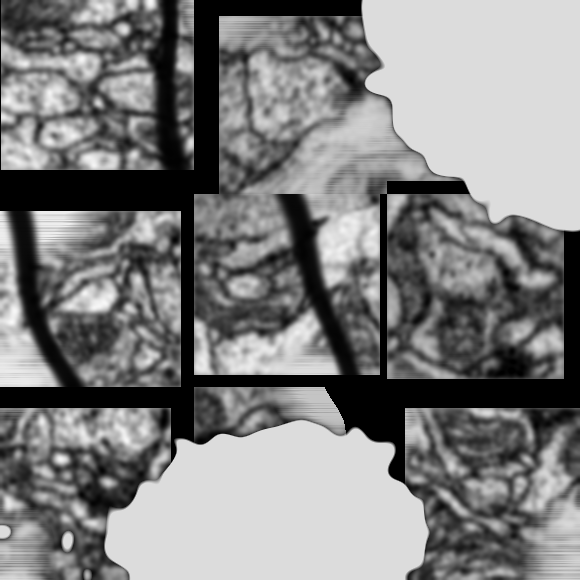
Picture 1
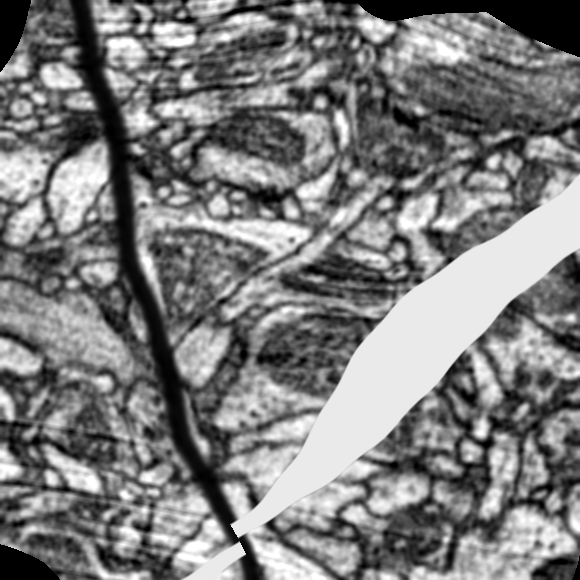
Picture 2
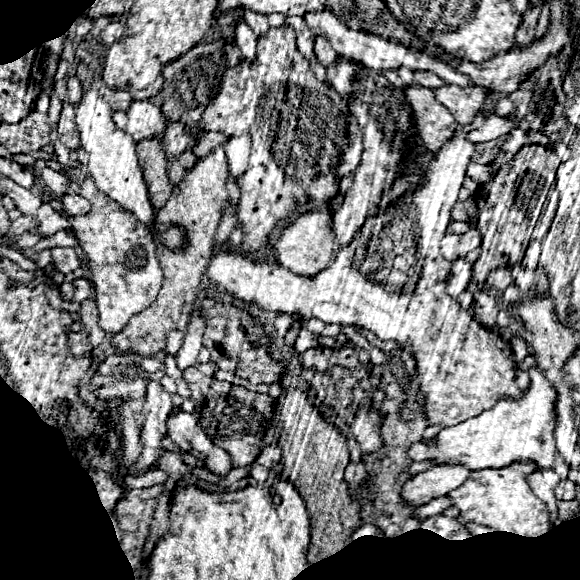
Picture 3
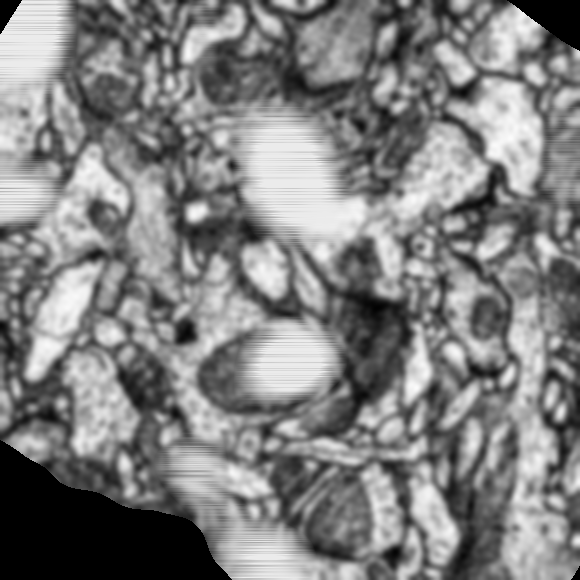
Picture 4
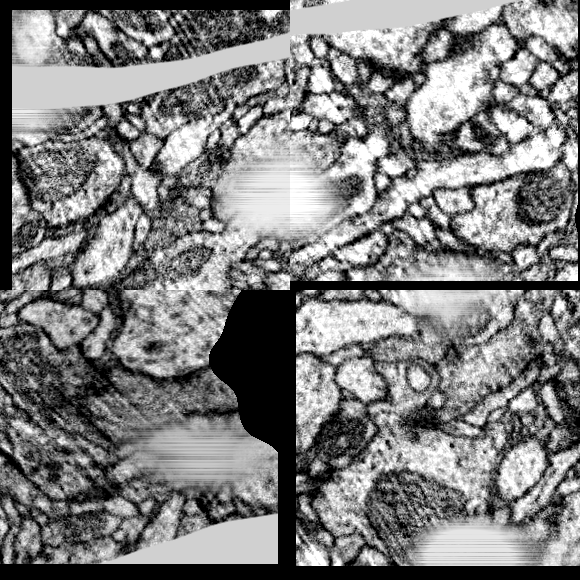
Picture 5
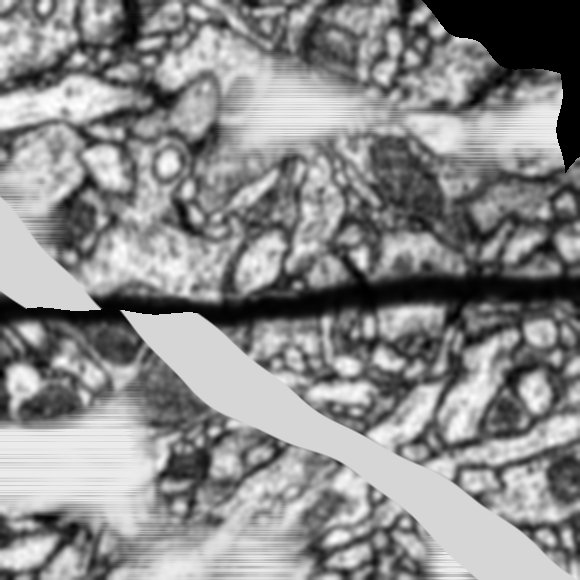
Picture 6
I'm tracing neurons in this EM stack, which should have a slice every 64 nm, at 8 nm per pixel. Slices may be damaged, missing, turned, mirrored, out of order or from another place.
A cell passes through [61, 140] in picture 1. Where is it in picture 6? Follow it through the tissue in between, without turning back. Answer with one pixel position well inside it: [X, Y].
[475, 481]

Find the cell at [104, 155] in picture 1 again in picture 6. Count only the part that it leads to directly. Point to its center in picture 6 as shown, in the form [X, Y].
[417, 550]

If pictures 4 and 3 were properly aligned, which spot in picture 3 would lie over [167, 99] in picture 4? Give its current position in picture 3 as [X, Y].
[174, 385]

